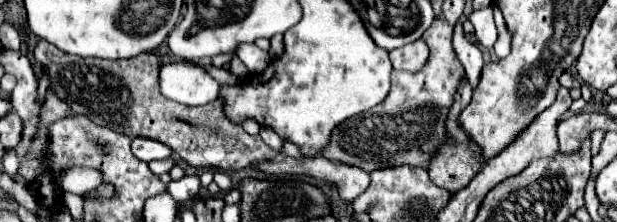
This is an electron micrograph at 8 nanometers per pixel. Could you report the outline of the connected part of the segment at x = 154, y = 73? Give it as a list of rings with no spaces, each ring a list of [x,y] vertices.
[[[40,39],[34,49],[34,57],[48,69],[50,87],[70,105],[72,113],[86,113],[86,117],[90,117],[94,123],[126,133],[132,139],[148,137],[162,141],[192,167],[240,171],[278,157],[278,153],[272,151],[260,137],[248,135],[240,125],[230,125],[222,113],[222,101],[216,99],[202,107],[188,107],[162,97],[158,89],[160,63],[152,53],[142,53],[120,61],[84,59],[62,53],[48,41]]]

